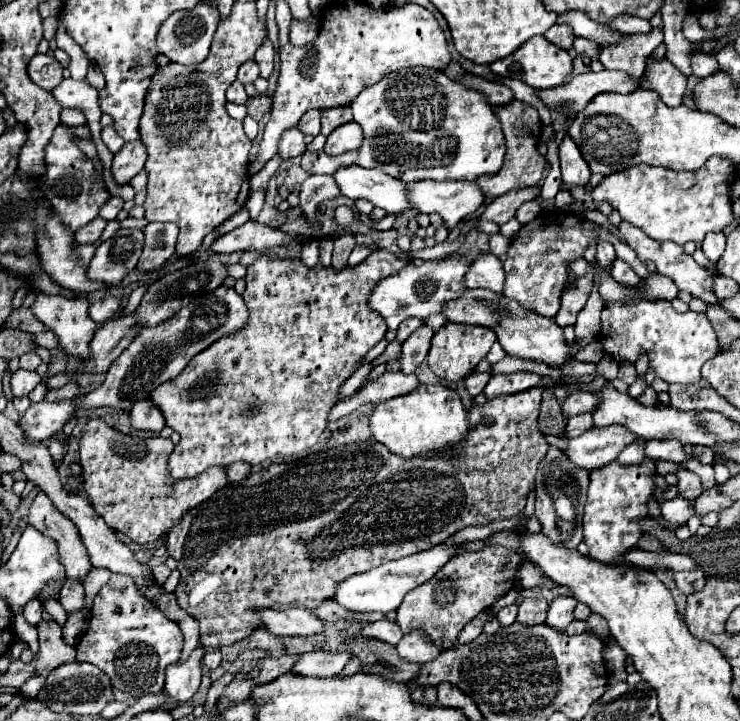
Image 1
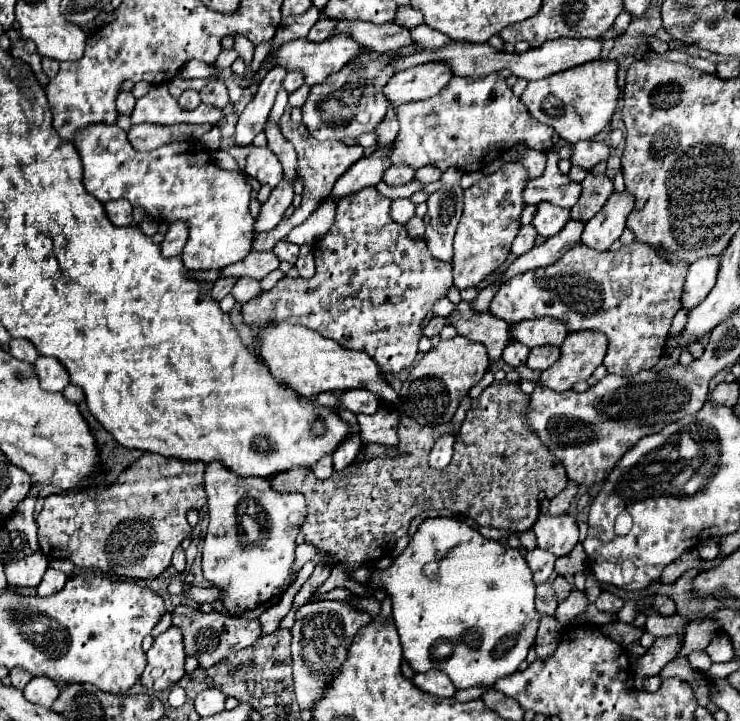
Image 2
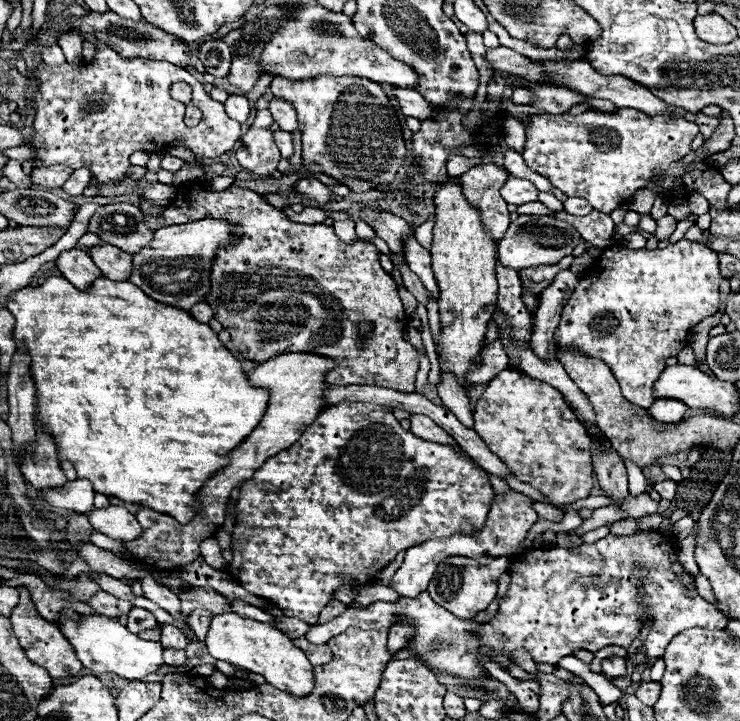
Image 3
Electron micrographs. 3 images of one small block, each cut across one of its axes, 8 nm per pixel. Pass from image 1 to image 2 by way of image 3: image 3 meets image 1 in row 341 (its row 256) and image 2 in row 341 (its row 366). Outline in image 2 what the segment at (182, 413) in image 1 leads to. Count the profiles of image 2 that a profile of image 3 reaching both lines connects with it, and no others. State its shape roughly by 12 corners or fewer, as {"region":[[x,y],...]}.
{"region":[[374,186],[338,202],[314,278],[248,304],[410,368],[452,288]]}

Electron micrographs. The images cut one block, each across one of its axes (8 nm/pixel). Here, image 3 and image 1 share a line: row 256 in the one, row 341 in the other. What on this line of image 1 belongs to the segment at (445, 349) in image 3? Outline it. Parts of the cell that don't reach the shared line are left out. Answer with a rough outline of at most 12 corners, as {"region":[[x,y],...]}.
{"region":[[448,322],[432,338],[428,366],[464,380],[494,342],[490,328]]}

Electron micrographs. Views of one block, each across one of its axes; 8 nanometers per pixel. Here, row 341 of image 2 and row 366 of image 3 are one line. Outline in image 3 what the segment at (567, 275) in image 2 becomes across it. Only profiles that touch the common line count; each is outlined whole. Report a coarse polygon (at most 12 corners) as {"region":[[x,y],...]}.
{"region":[[682,238],[610,246],[556,348],[656,400],[666,358],[718,312],[718,254]]}

